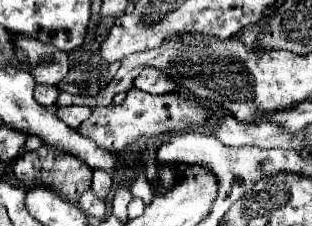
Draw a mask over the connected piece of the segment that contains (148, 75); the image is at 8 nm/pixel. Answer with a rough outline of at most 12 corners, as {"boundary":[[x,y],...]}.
{"boundary":[[144,69],[134,87],[162,95],[176,89],[176,83],[156,69]]}

